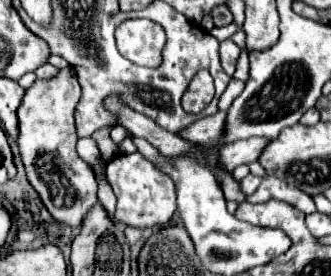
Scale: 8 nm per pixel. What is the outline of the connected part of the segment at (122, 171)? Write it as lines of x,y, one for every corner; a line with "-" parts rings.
138,151
130,155
120,153
116,159
110,159
106,165
106,175
114,189
114,195
118,197
114,219
118,219
120,223
126,223
132,227
164,225
176,211
176,195
174,195
172,179
156,171
150,161
140,157

